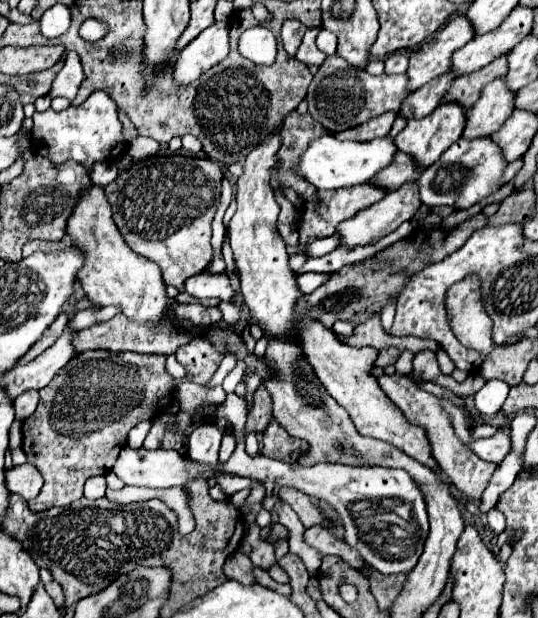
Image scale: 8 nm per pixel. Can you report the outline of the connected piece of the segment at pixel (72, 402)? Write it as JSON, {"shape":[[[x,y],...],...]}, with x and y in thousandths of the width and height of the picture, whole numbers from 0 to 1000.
{"shape":[[[158,568],[147,571],[147,578],[136,578],[99,610],[99,617],[80,633],[72,633],[76,649],[69,655],[69,665],[43,681],[43,730],[50,733],[50,746],[61,749],[84,775],[76,798],[61,811],[54,811],[58,827],[121,820],[154,804],[154,785],[165,772],[206,762],[221,730],[236,717],[236,701],[262,681],[281,681],[318,659],[325,613],[310,604],[307,584],[310,578],[303,574],[258,574],[243,568]]]}

